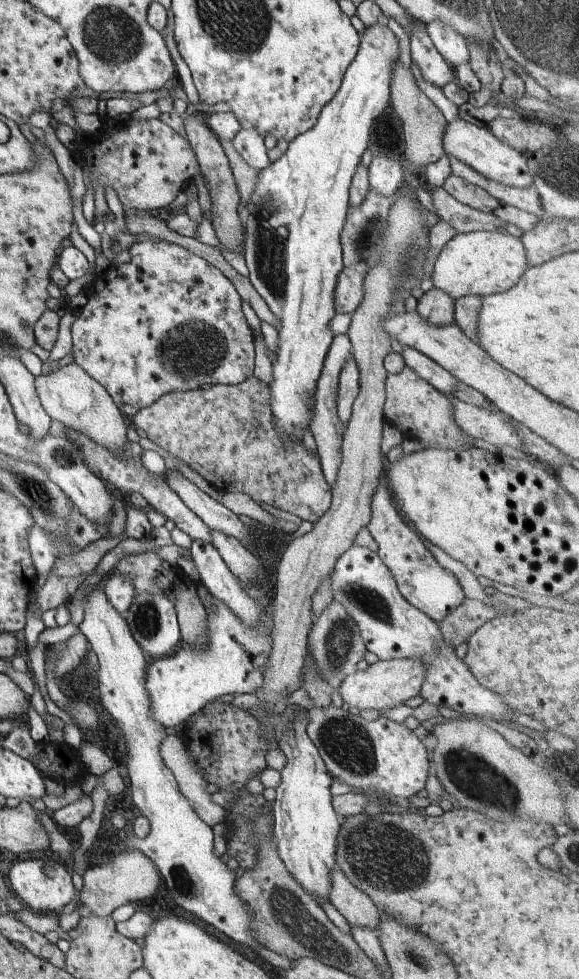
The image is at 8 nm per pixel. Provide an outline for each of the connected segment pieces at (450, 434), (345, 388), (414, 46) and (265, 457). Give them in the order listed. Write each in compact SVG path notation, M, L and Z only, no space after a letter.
M406 365L402 372L389 374L385 390L387 398L383 409L384 419L396 426L404 436L422 440L426 444L425 448L472 447L468 445L470 436L466 436L454 424L452 402L412 368Z
M353 356L348 358L339 375L339 386L337 393L337 416L338 420L347 429L351 418L351 409L360 391L360 372Z
M411 18L413 29L410 36L411 58L420 68L422 78L434 87L444 88L448 82L456 81L456 72L436 50L427 31L427 24Z
M247 377L238 385L210 385L190 391L171 391L154 404L140 410L131 423L144 430L154 444L180 458L202 475L218 492L244 492L256 502L270 504L278 510L296 514L304 520L316 523L331 505L330 484L326 482L318 458L308 452L302 441L290 442L280 436L271 412L269 382Z

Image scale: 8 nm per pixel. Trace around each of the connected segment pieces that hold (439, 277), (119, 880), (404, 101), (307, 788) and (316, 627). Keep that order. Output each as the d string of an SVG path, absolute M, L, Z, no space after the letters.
M482 230L454 236L434 262L432 281L438 290L455 301L464 296L502 294L518 284L528 266L527 252L520 237L496 230Z
M127 850L105 866L88 869L83 878L84 887L79 892L80 901L76 906L81 918L111 916L116 908L124 904L139 905L142 901L154 896L160 885L161 875L156 864L146 854Z
M399 58L393 64L391 71L390 90L392 90L392 106L404 124L406 160L408 160L406 169L416 170L418 168L420 171L426 164L432 164L444 156L442 136L444 136L446 118L438 106L420 90L413 73L401 64Z
M297 715L289 725L289 736L283 736L278 747L286 755L288 763L281 771L282 783L276 788L276 800L272 803L275 840L282 863L290 875L314 899L329 898L332 888L331 874L337 868L336 842L341 832L342 820L331 804L332 778L327 774L324 762L316 746L307 734L308 718Z
M336 601L320 614L320 618L314 620L311 632L308 636L308 653L319 669L319 673L334 690L349 676L358 671L357 665L365 658L367 647L359 634L358 626L349 617L346 608Z

